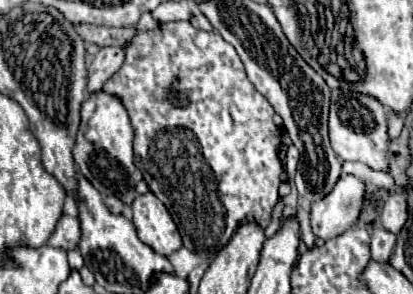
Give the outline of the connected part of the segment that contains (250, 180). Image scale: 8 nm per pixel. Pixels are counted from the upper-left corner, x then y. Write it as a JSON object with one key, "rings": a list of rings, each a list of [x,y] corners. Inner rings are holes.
{"rings":[[[175,21],[175,23],[161,25],[155,31],[139,33],[125,47],[125,51],[127,51],[127,57],[125,57],[123,67],[103,85],[103,91],[119,95],[123,99],[123,105],[129,111],[131,125],[133,125],[133,131],[135,131],[137,169],[141,171],[141,175],[147,181],[149,189],[159,197],[159,201],[163,201],[163,205],[171,213],[171,217],[173,217],[173,221],[175,221],[175,225],[177,225],[177,229],[179,229],[179,233],[183,237],[183,245],[189,251],[205,257],[207,261],[213,261],[215,255],[223,249],[223,245],[227,245],[227,241],[231,239],[231,235],[233,235],[233,231],[235,231],[235,227],[239,223],[243,223],[243,221],[257,221],[259,225],[267,227],[267,223],[271,219],[271,211],[273,211],[273,207],[277,203],[277,197],[279,197],[277,189],[279,189],[279,175],[281,175],[281,159],[279,159],[281,131],[273,123],[275,111],[273,111],[271,103],[267,103],[267,99],[263,99],[263,95],[259,95],[259,91],[255,91],[255,87],[251,87],[251,81],[247,79],[247,75],[243,71],[243,63],[241,63],[237,51],[229,43],[225,43],[221,35],[209,33],[209,31],[201,31],[201,29],[193,27],[189,21]],[[149,39],[157,39],[159,43],[151,43],[149,45],[147,43]]]}

